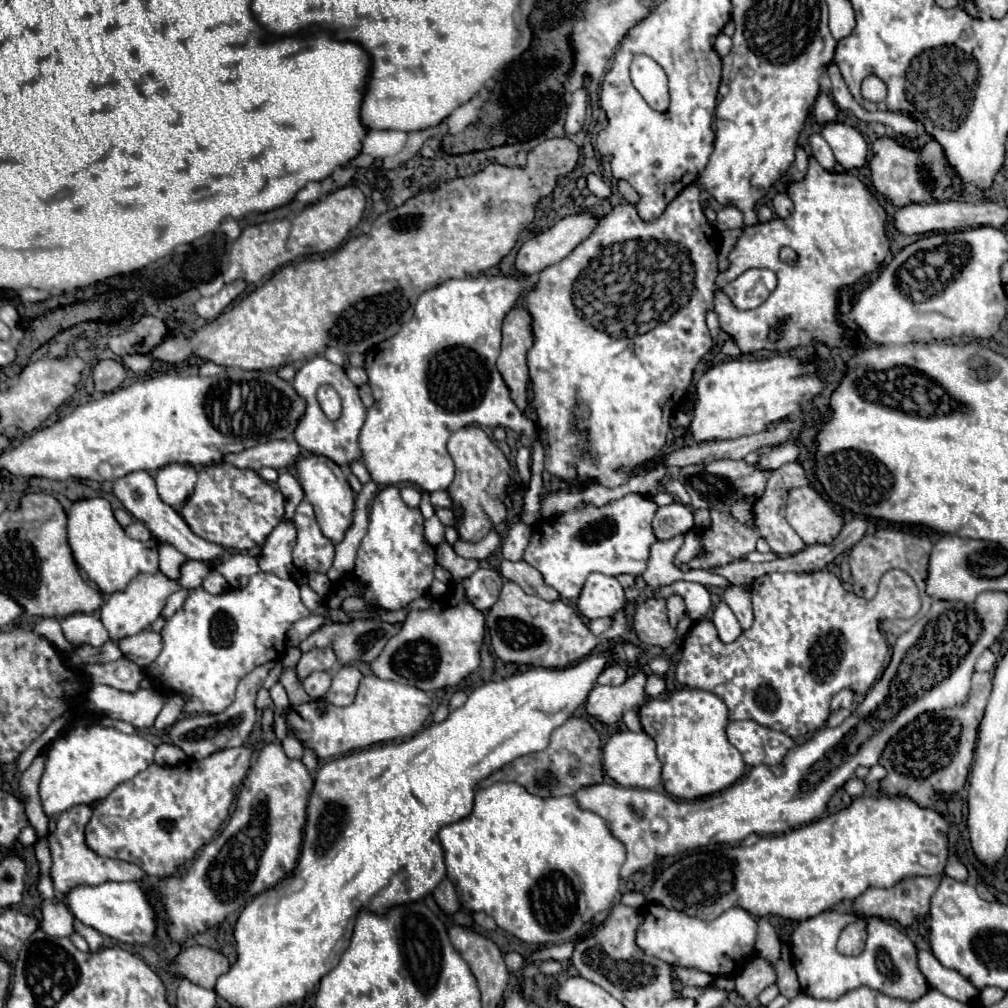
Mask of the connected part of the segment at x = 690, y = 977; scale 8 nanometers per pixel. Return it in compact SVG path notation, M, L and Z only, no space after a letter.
M673 968L673 976L683 984L683 986L707 986L713 976L705 972L697 972L695 968Z

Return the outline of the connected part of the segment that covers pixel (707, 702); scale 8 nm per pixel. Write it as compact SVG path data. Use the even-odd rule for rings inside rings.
M683 688L667 700L649 700L639 708L639 716L643 730L657 742L657 756L663 758L663 786L673 798L705 798L729 788L745 774L741 752L725 736L727 708L715 694Z

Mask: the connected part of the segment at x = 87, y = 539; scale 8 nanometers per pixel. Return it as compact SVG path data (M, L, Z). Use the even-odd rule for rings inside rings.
M89 498L75 502L69 512L69 546L73 550L75 562L87 572L87 576L101 588L105 594L123 592L127 584L137 574L155 574L157 572L157 540L143 542L127 538L123 528L113 516L111 504L103 498Z

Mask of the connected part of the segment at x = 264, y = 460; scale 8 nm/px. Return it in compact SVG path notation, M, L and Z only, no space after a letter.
M271 440L269 444L257 444L253 448L247 448L241 454L225 456L225 462L231 462L237 468L287 468L297 462L301 456L301 446L295 444L293 440Z

